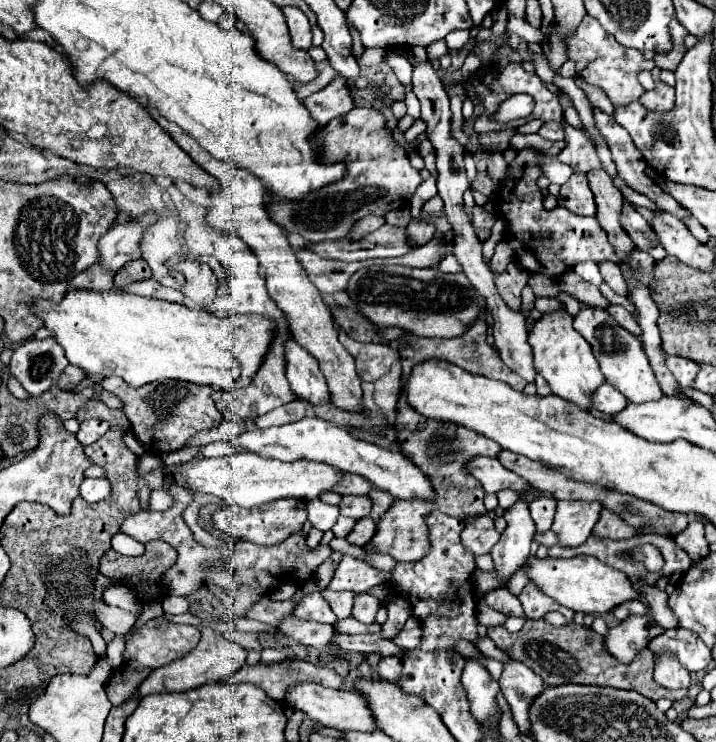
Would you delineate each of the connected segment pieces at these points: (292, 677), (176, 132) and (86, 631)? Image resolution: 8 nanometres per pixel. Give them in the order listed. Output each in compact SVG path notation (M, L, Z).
M288 661L282 665L244 665L240 669L238 675L228 677L224 681L238 681L238 683L254 683L258 687L262 687L270 699L274 701L284 701L286 691L292 689L298 683L318 683L322 687L332 687L332 689L340 689L342 687L342 675L338 675L334 669L330 667L318 667L306 661Z
M150 109L150 115L192 157L194 163L198 163L206 173L210 173L212 177L218 179L222 189L210 195L214 207L208 211L206 221L214 229L232 231L232 233L240 235L240 239L258 257L270 297L286 313L296 343L302 345L318 361L320 371L328 383L332 403L344 411L362 411L362 387L360 387L362 381L354 369L352 355L338 341L338 331L334 327L332 313L330 313L328 305L324 303L320 291L308 281L308 275L304 273L302 265L296 261L296 251L290 247L284 231L270 219L270 215L264 207L264 195L266 195L264 185L260 181L256 181L256 177L252 177L246 169L236 169L236 167L224 165L222 161L216 161L214 157L208 157L208 153L204 153L204 149L200 149L196 145L196 141L192 141L184 131L180 131L178 125L172 125L170 121L156 117L156 109Z
M86 613L74 617L74 619L72 619L72 627L74 627L77 633L88 637L88 639L92 641L98 657L106 657L106 643L104 643L104 639L102 639L102 635L94 629L94 625L92 625L92 621L90 621L90 617L88 617Z

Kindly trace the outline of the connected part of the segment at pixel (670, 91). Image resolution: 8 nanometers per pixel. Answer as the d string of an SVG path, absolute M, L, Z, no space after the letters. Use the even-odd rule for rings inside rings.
M654 67L652 69L652 79L656 83L656 87L652 91L646 91L642 93L640 97L640 103L652 111L666 111L666 109L672 109L674 105L674 87L666 85L660 81L660 69Z

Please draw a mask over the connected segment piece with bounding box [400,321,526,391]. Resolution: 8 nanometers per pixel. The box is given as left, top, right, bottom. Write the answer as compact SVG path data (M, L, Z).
M476 321L476 327L470 327L464 335L456 337L456 339L424 339L424 337L416 337L416 335L408 335L404 337L404 341L408 341L410 345L406 349L400 351L400 361L402 361L402 381L408 379L408 375L412 373L412 367L422 363L422 361L430 361L430 359L440 359L440 361L448 361L472 375L482 375L488 379L496 379L496 381L504 381L508 383L512 389L522 391L526 381L512 373L500 359L498 351L494 347L490 347L486 343L486 323L484 321Z

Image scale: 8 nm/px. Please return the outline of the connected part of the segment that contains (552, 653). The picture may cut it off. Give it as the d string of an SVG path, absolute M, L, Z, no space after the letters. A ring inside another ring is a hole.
M526 619L524 627L518 633L508 633L502 627L490 627L488 635L498 649L506 651L512 659L528 665L536 675L544 679L546 685L556 687L564 683L576 683L576 685L632 689L642 695L650 695L650 699L656 699L656 681L652 679L652 669L644 669L654 665L654 657L650 649L642 649L630 665L620 665L616 659L604 653L602 635L598 635L590 627L580 627L574 623L554 627L544 619L538 619L538 621Z

